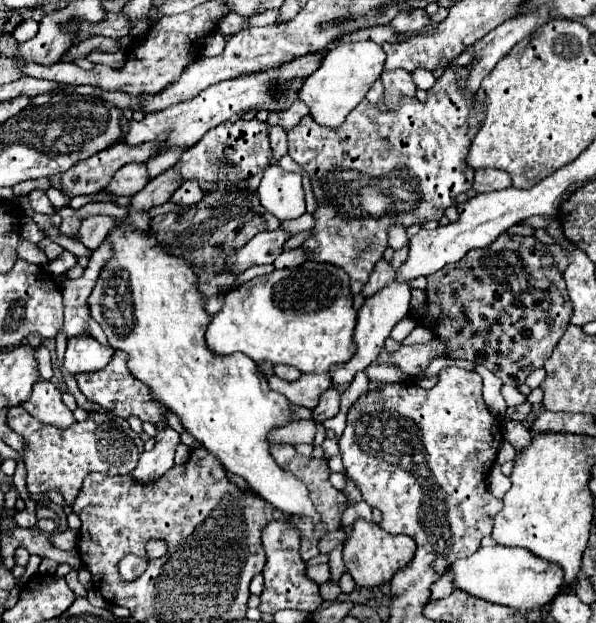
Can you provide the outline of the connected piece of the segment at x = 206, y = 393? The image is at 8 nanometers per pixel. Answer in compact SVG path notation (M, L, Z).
M118 224L110 232L110 242L114 256L102 268L98 286L88 298L88 306L92 318L102 326L104 334L108 336L110 346L128 354L128 370L132 372L132 376L144 382L152 390L156 400L180 418L184 430L198 444L202 444L202 448L214 454L214 458L220 460L226 472L242 476L256 496L270 502L276 510L288 516L310 518L314 524L318 524L320 514L316 512L308 496L308 488L294 474L278 466L270 454L270 432L284 428L296 420L292 418L292 404L288 402L288 398L282 398L282 394L270 390L266 376L246 354L218 358L208 350L204 342L204 332L210 322L210 316L204 312L204 296L200 296L198 292L196 274L182 258L166 254L154 238L148 238L146 232L134 230L132 226L120 228Z

